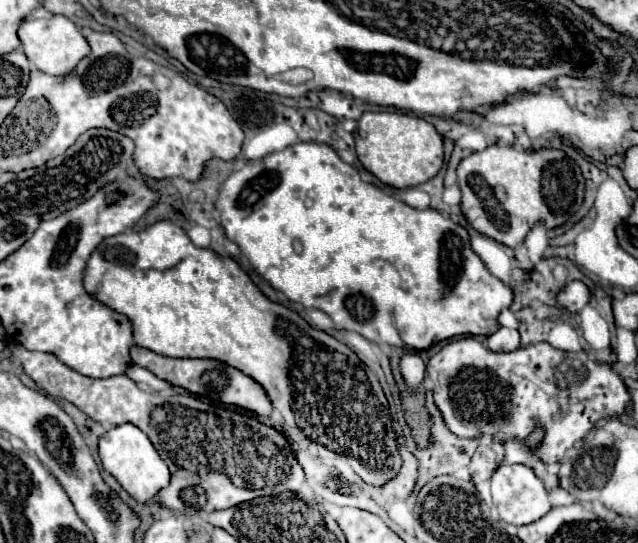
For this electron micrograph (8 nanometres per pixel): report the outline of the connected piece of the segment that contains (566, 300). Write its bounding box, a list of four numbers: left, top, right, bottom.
[556,280,590,314]

